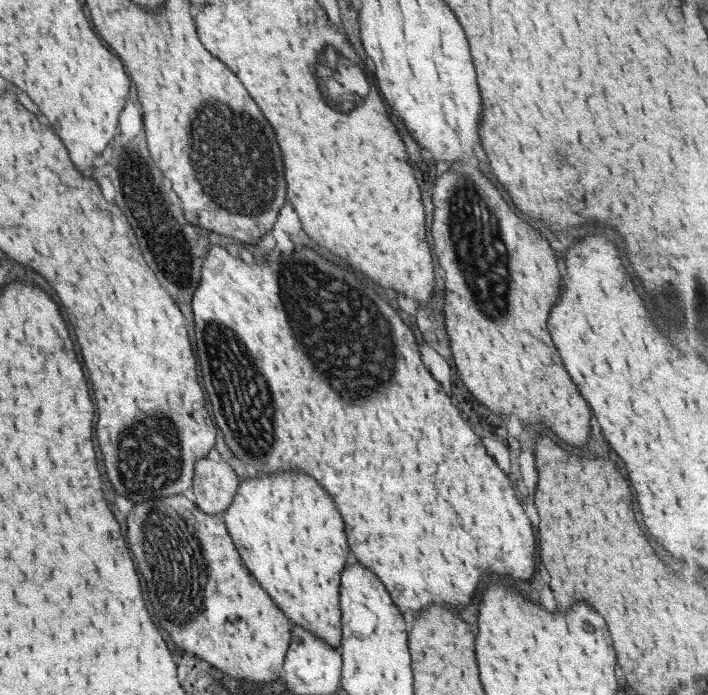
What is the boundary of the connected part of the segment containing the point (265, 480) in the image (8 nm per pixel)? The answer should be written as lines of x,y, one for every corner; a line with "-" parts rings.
286,472
278,476
262,476
258,480
239,483
233,503
223,512
222,519
230,532
242,560
258,584
270,594
286,618
304,630
337,648
341,645
342,620
340,612
340,574
348,562
348,542
344,522
332,498
320,488
314,478
302,472

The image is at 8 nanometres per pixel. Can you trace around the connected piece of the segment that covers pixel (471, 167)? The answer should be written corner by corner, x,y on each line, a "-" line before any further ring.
459,160
450,168
438,172
437,176
438,180
434,183
434,194
432,194
432,198
434,198
434,224
432,224
430,234
432,234
438,264
444,270
444,276
446,276
444,326
451,342
453,359
462,382
472,392
474,398
480,404
484,404
490,412
494,412
494,414
498,414
502,418
508,418
508,416
514,414
514,416
518,416
518,420
522,424
538,424
538,426
548,428
548,432
552,430
554,434
560,434
558,440
564,440
564,442
568,442
572,446
586,446
588,436
590,436
590,408
588,408
586,400
580,396
576,384
570,380
568,372
564,370
562,360
560,360
560,356
556,352
556,346
552,344
550,334
548,334
548,314
550,314
552,306
557,302
560,292
562,292
562,278
558,274
556,256
554,256
550,244
530,224
526,224
526,222
522,222
518,218
516,210
512,210
508,206
506,200
502,198
502,194
498,192
498,188
480,171
478,163

